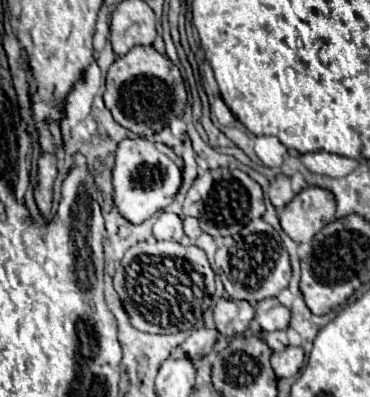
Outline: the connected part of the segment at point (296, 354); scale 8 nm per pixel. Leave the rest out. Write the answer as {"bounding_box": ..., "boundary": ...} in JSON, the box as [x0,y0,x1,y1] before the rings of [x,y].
{"bounding_box":[271,346,305,378],"boundary":[[[287,346],[281,352],[273,352],[271,366],[273,366],[277,378],[291,378],[301,370],[303,360],[305,360],[305,354],[303,354],[301,346]]]}

